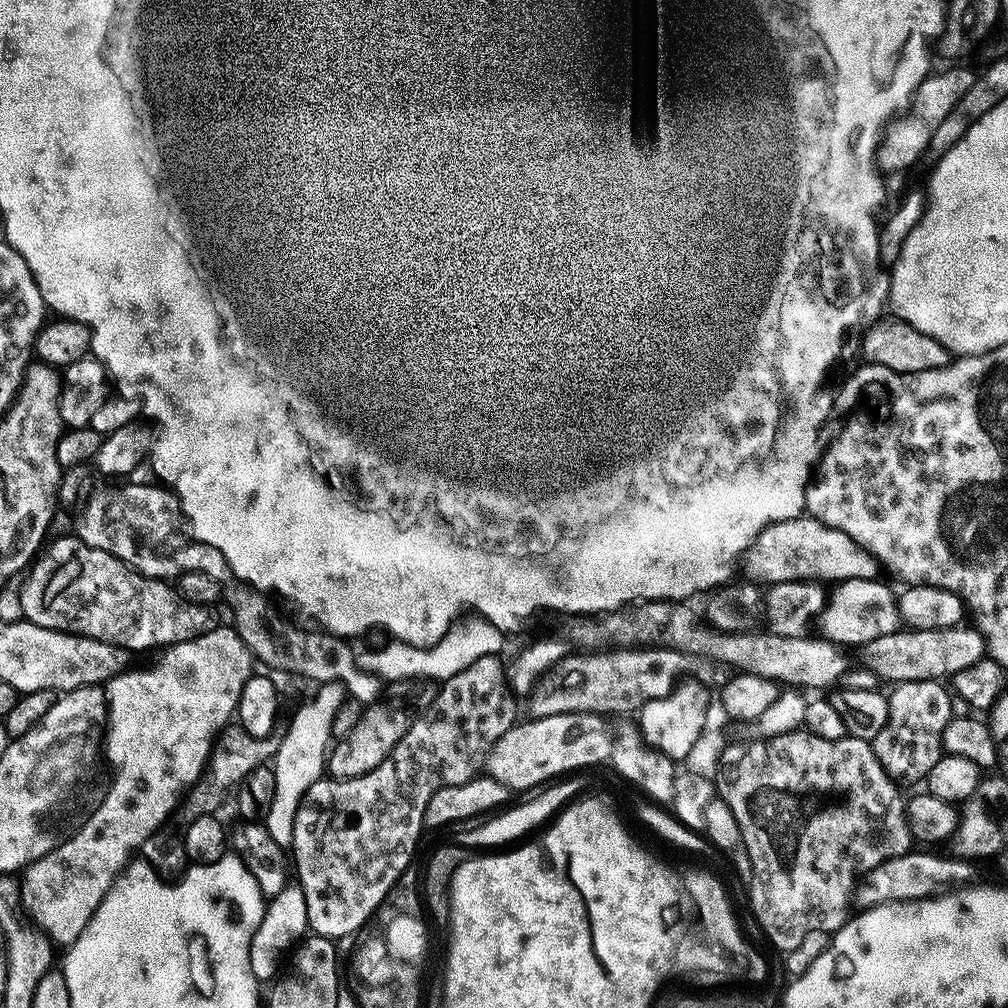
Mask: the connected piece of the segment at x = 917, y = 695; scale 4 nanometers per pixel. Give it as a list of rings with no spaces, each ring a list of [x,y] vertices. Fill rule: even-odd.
[[[938,680],[906,682],[895,685],[891,691],[887,693],[888,717],[886,718],[886,726],[882,726],[882,730],[878,730],[878,734],[870,742],[872,749],[882,766],[882,770],[886,770],[890,779],[897,782],[905,780],[908,784],[914,783],[915,780],[923,781],[930,774],[934,762],[938,762],[938,758],[942,755],[940,743],[942,730],[946,730],[946,726],[953,718],[951,712],[952,696],[949,689]]]

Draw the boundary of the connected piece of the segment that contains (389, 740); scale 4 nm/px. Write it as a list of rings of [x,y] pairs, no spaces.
[[[404,682],[393,683],[391,688],[396,696],[385,695],[375,704],[367,705],[360,713],[358,726],[354,726],[354,730],[350,730],[350,734],[339,737],[335,741],[334,747],[326,757],[327,771],[335,779],[358,778],[362,774],[374,770],[374,766],[378,766],[378,762],[382,762],[382,758],[386,758],[390,754],[390,750],[394,750],[394,746],[398,746],[398,742],[406,734],[406,730],[414,719],[414,712],[404,705],[404,699],[408,696],[408,687],[409,685]]]

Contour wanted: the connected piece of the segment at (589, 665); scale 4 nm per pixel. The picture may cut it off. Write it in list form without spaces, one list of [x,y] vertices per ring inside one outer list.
[[[618,648],[615,650],[596,650],[591,654],[569,654],[563,660],[559,660],[550,672],[544,673],[537,680],[527,697],[527,715],[531,719],[546,718],[554,714],[566,714],[567,712],[595,712],[605,718],[611,716],[624,716],[627,712],[639,713],[646,702],[662,698],[672,692],[678,679],[690,664],[689,657],[683,652],[675,652],[669,648]]]

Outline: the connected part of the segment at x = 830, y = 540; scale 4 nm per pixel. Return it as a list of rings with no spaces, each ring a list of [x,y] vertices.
[[[804,514],[764,528],[744,553],[740,566],[750,579],[747,581],[756,584],[762,582],[764,586],[798,580],[872,580],[880,572],[873,556],[858,546],[848,534],[826,527],[820,520]]]

